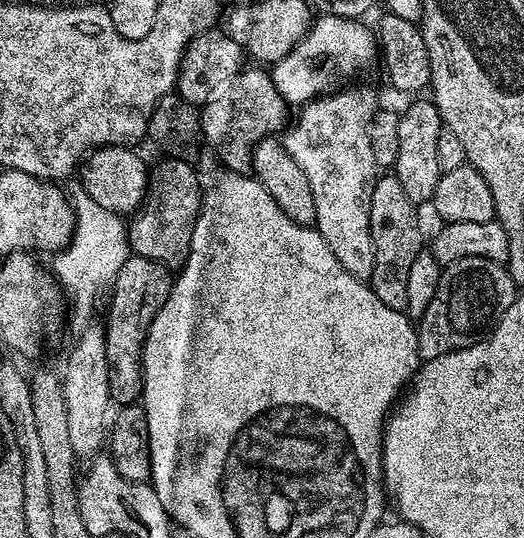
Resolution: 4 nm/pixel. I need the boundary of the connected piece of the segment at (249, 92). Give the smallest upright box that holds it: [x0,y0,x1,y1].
[200,67,287,174]

